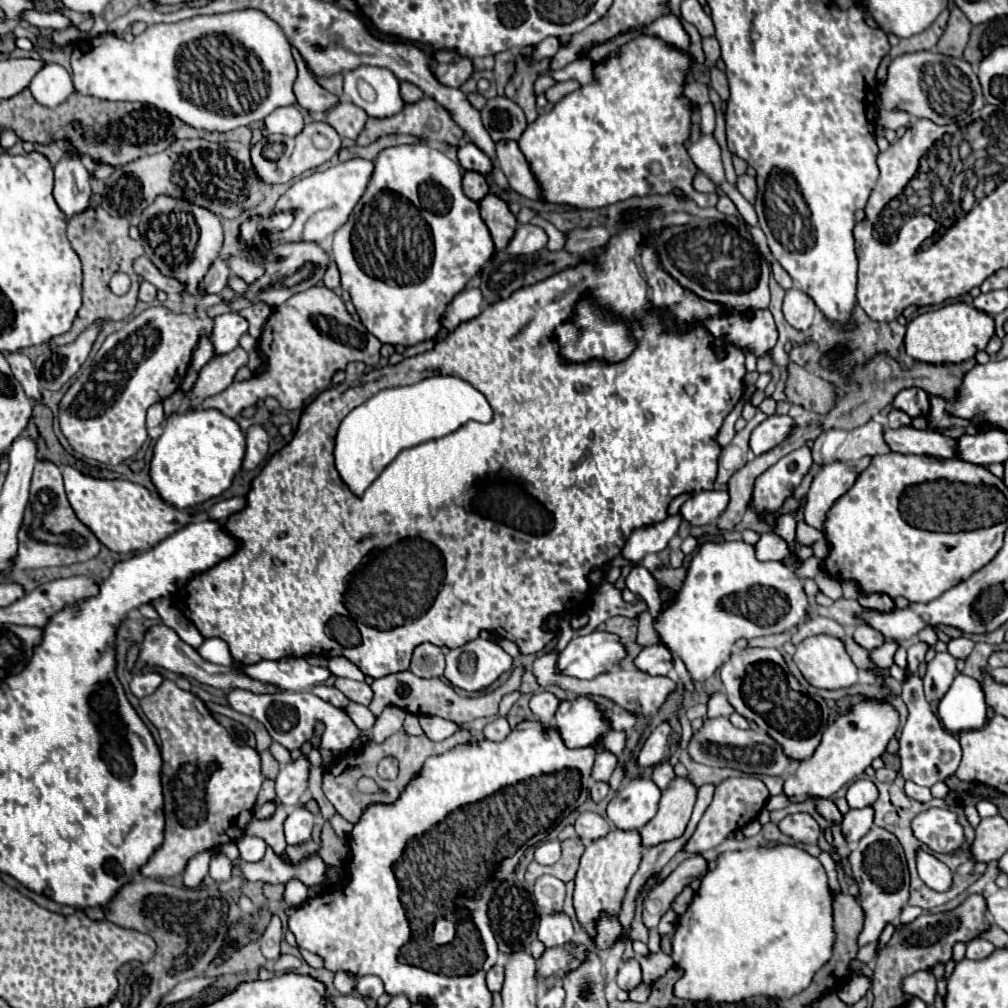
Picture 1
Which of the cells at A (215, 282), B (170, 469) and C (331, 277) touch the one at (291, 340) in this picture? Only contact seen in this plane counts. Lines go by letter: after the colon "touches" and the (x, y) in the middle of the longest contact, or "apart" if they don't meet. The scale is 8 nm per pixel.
A: apart
B: touches (221, 412)
C: touches (329, 287)

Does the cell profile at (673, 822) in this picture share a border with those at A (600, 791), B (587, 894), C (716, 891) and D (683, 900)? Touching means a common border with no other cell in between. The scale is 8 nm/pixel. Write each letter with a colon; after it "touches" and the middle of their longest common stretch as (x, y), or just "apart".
A: apart
B: touches (640, 840)
C: apart
D: apart

